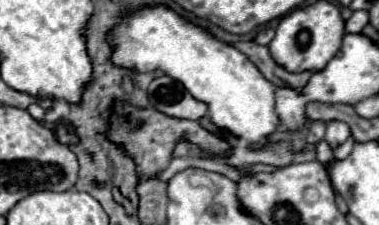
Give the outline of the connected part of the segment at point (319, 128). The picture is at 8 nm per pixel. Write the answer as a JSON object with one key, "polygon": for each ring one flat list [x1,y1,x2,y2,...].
{"polygon":[[311,121,309,123,309,131,307,131,307,141,309,143,319,143,325,135,325,125,327,123,321,123,321,121]]}

